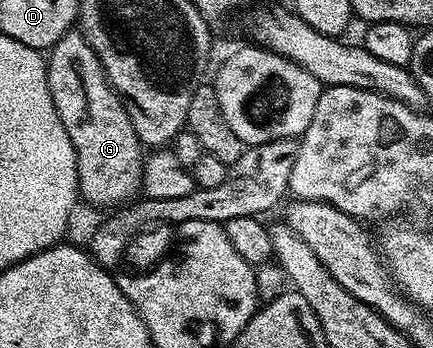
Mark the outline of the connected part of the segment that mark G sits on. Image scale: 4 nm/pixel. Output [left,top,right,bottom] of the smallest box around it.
[46,30,145,210]

